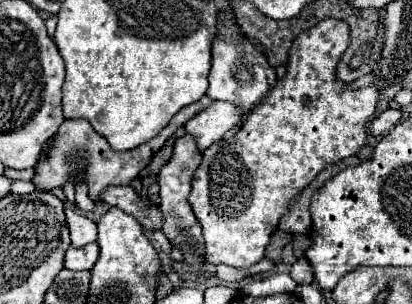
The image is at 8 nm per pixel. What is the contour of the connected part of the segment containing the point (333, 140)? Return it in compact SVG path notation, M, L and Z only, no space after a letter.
M327 18L299 34L289 50L287 74L277 80L277 86L273 86L269 98L265 98L267 102L261 102L261 106L249 114L249 118L241 124L241 130L231 140L215 142L203 152L201 166L193 174L187 200L203 228L206 262L249 268L263 260L271 234L275 232L281 216L289 212L289 206L299 192L307 188L323 168L355 156L367 144L367 122L371 116L377 116L379 90L375 86L351 90L335 76L335 66L349 42L349 24L335 18Z

